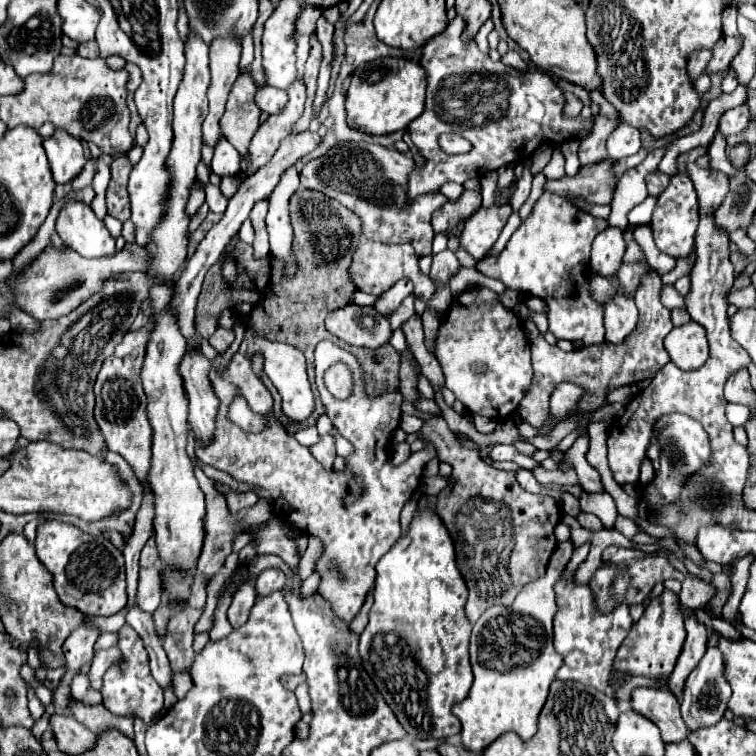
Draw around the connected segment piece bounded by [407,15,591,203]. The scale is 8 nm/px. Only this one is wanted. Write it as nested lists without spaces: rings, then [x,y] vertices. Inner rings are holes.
[[[455,15],[455,19],[449,21],[445,31],[439,35],[431,37],[425,47],[423,47],[423,57],[421,65],[427,69],[427,101],[425,101],[425,111],[409,123],[409,137],[413,145],[419,149],[423,157],[423,167],[413,167],[409,173],[409,203],[415,201],[423,193],[437,193],[443,183],[455,181],[455,183],[465,183],[467,179],[475,175],[485,175],[487,171],[495,171],[507,163],[519,163],[523,159],[529,159],[533,151],[547,139],[549,143],[555,143],[555,137],[575,137],[577,133],[589,133],[591,131],[591,121],[583,119],[581,115],[571,119],[563,113],[565,107],[565,95],[557,87],[557,83],[541,73],[541,71],[515,71],[501,61],[491,61],[489,55],[481,53],[477,43],[471,39],[469,43],[461,41],[461,33],[465,31],[465,19],[461,15]],[[441,133],[457,133],[463,139],[467,139],[473,149],[463,155],[447,155],[439,147],[439,135]]]

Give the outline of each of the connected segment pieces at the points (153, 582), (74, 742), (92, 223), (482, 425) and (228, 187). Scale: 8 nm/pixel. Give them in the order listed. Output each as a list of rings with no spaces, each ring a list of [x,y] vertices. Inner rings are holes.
[[[149,567],[149,569],[139,569],[139,593],[137,593],[137,605],[143,611],[153,613],[159,607],[161,601],[161,579],[159,579],[159,569]]]
[[[55,713],[49,725],[53,727],[53,735],[59,745],[59,751],[67,755],[77,755],[85,749],[93,749],[93,741],[97,739],[95,733],[89,731],[85,725],[81,725],[75,717],[65,713]]]
[[[69,199],[57,217],[57,235],[65,247],[83,257],[101,257],[115,253],[115,239],[109,235],[105,223],[97,219],[89,205]]]
[[[471,415],[471,417],[473,417],[473,423],[475,423],[475,429],[479,433],[493,433],[493,429],[497,427],[495,419],[487,419],[487,417],[481,417],[481,415]]]
[[[237,175],[224,176],[221,178],[219,187],[225,197],[231,197],[239,189],[239,177]]]

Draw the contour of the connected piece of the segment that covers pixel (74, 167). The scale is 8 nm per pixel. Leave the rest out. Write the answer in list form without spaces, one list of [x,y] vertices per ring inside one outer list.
[[[55,129],[55,133],[43,139],[43,147],[53,171],[55,183],[69,183],[77,177],[87,163],[83,145],[77,137],[69,135],[65,129]]]

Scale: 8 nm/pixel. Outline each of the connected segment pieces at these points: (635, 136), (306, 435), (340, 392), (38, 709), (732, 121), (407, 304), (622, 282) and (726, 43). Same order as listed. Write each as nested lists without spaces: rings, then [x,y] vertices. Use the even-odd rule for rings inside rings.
[[[625,121],[611,133],[607,139],[607,151],[613,159],[625,159],[629,155],[635,155],[641,149],[641,137],[639,131]]]
[[[303,427],[303,429],[299,429],[299,431],[295,433],[295,439],[297,439],[301,445],[311,447],[311,445],[315,445],[315,443],[319,441],[319,435],[317,435],[317,429],[315,429],[315,427]]]
[[[335,363],[325,371],[325,387],[335,399],[347,399],[353,393],[353,375],[345,363]]]
[[[27,685],[27,697],[29,697],[29,711],[31,711],[31,715],[33,715],[35,719],[39,719],[39,717],[43,715],[45,707],[43,707],[43,703],[39,701],[39,697],[35,695],[35,691],[33,691],[31,685]]]
[[[741,105],[741,107],[725,111],[723,117],[719,119],[717,129],[721,135],[731,137],[731,135],[737,135],[743,129],[747,129],[747,125],[749,125],[749,109],[747,109],[747,105]]]
[[[410,295],[403,300],[401,305],[389,316],[391,324],[391,330],[394,331],[400,327],[400,325],[407,321],[410,317],[415,314],[414,309],[415,296]]]
[[[623,265],[617,273],[617,281],[619,281],[619,291],[625,295],[625,297],[633,297],[633,291],[637,287],[637,281],[639,281],[639,275],[643,273],[643,267],[641,265]]]
[[[721,37],[713,47],[712,59],[709,61],[705,74],[725,71],[729,68],[730,61],[739,53],[743,45],[743,39],[735,39],[735,37]]]

